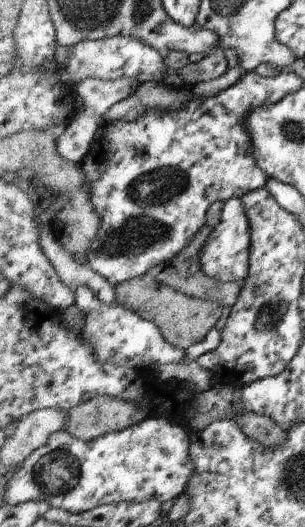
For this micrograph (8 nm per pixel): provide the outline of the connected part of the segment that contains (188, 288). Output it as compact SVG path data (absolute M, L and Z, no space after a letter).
M205 224L203 230L197 234L197 238L191 242L190 246L187 246L179 256L171 261L172 267L157 272L156 275L159 278L159 282L163 285L173 286L173 288L184 291L188 295L202 298L203 300L217 301L223 304L223 306L233 306L237 302L238 294L241 290L241 283L237 282L221 282L216 278L211 278L208 274L205 274L203 270L203 264L201 264L201 256L203 256L203 250L207 248L207 242L211 238L211 234L214 229Z

